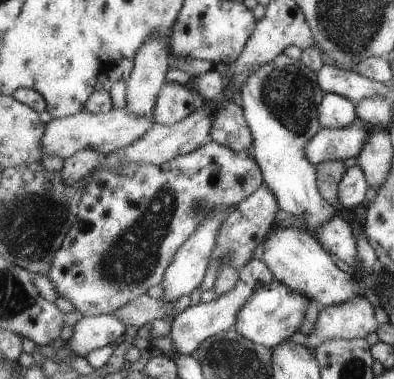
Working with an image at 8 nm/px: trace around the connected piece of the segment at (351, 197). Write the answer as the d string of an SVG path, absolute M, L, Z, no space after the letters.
M359 164L347 169L338 186L338 200L342 209L352 210L366 200L369 184L364 169Z

